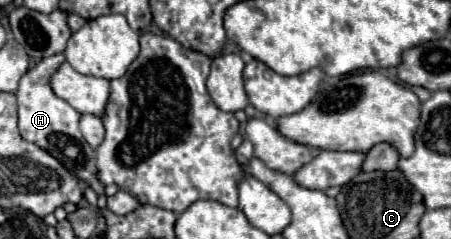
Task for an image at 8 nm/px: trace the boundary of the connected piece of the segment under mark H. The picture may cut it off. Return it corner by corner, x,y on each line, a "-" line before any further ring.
64,54
48,56
36,68
26,72
26,76
22,76
22,80
20,80
22,86
16,92
16,100
18,100
18,128
20,128
20,134
22,134
24,140
28,140
28,142
40,146
42,150
46,150
48,154
52,154
80,182
84,182
86,186
90,186
98,194
102,194
104,190
102,190
102,186
98,184
98,178
96,178
94,150
84,140
84,136
82,136
82,132
78,128
78,116
80,114
68,102
60,100
52,92
52,88
50,88
50,76
58,68
58,64
62,64
62,62
64,62

